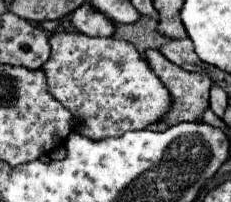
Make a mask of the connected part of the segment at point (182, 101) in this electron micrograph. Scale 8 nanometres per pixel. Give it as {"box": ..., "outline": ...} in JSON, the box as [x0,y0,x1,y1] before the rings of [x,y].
{"box":[145,49,211,127],"outline":[[[157,49],[145,51],[145,61],[153,69],[153,73],[163,81],[163,85],[169,89],[169,95],[171,95],[171,109],[159,121],[165,123],[167,127],[183,123],[183,121],[199,121],[201,115],[209,109],[211,79],[205,73],[191,73],[191,71],[185,71],[185,69],[177,67],[175,63],[171,63],[169,59],[165,59]]]}

